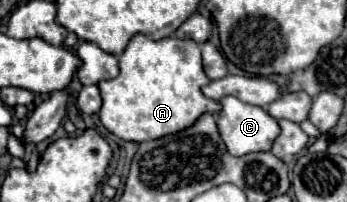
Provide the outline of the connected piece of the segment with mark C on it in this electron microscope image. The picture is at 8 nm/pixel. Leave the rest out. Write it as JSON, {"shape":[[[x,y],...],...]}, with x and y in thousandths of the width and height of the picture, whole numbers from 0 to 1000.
{"shape":[[[646,475],[646,495],[634,495],[634,525],[640,535],[622,564],[622,614],[628,614],[634,673],[640,673],[657,752],[669,772],[703,772],[720,752],[749,752],[749,743],[784,733],[784,703],[807,663],[807,624],[767,545],[755,545],[749,525],[703,515],[680,475]]]}

